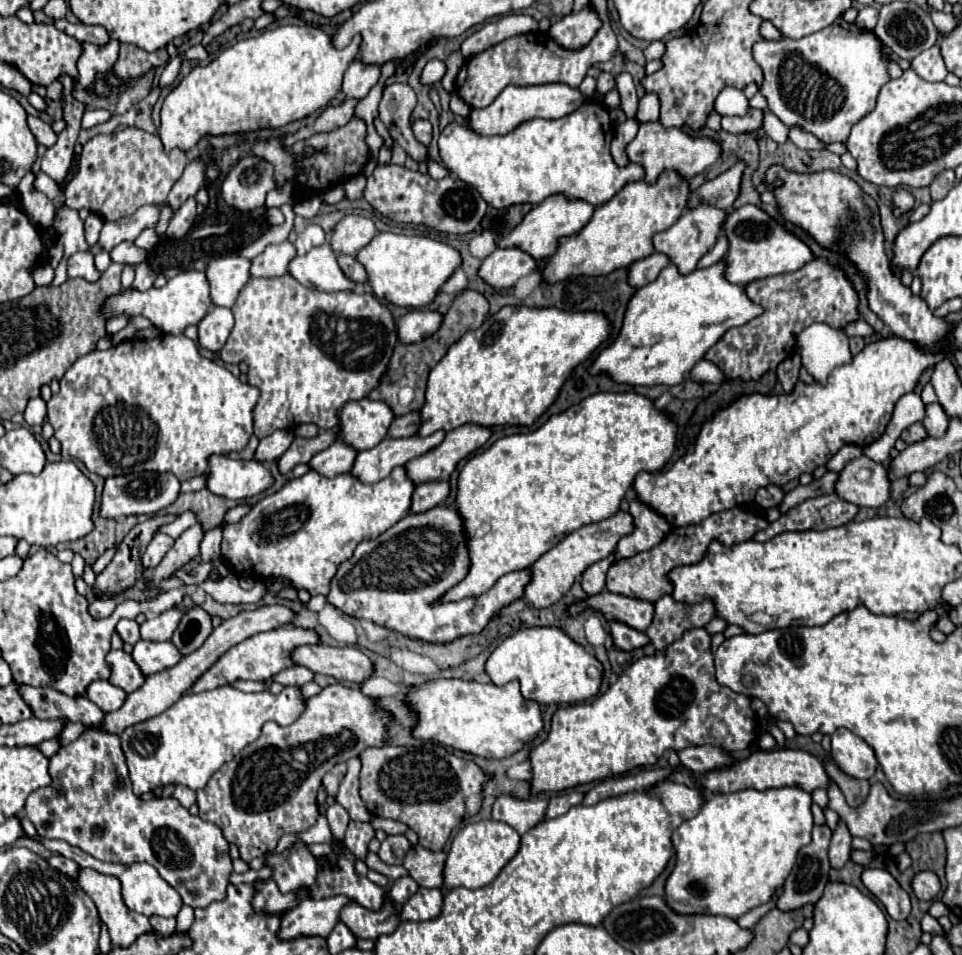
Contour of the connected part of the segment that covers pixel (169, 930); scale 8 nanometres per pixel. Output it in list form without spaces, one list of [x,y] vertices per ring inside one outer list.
[[[151,916],[151,918],[149,918],[149,922],[151,922],[151,926],[153,926],[157,932],[161,932],[161,934],[165,934],[165,936],[169,936],[169,934],[173,934],[173,932],[175,932],[175,918]]]

